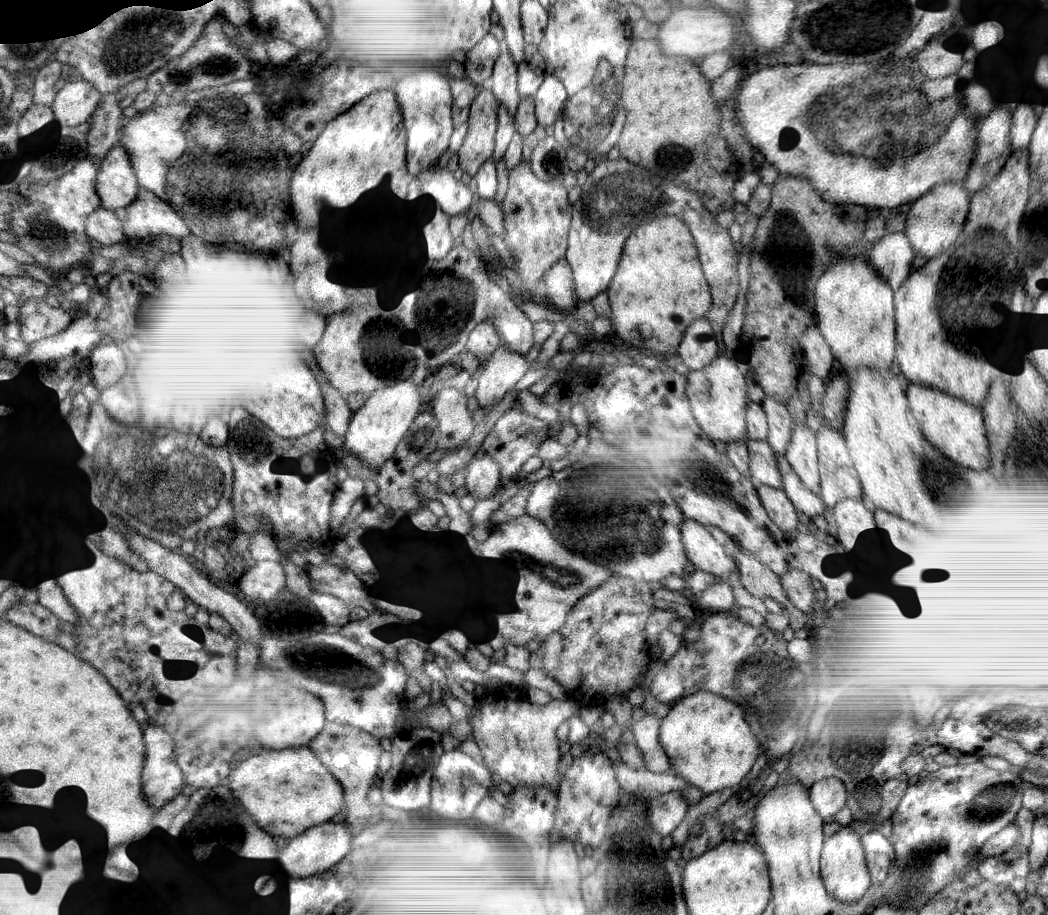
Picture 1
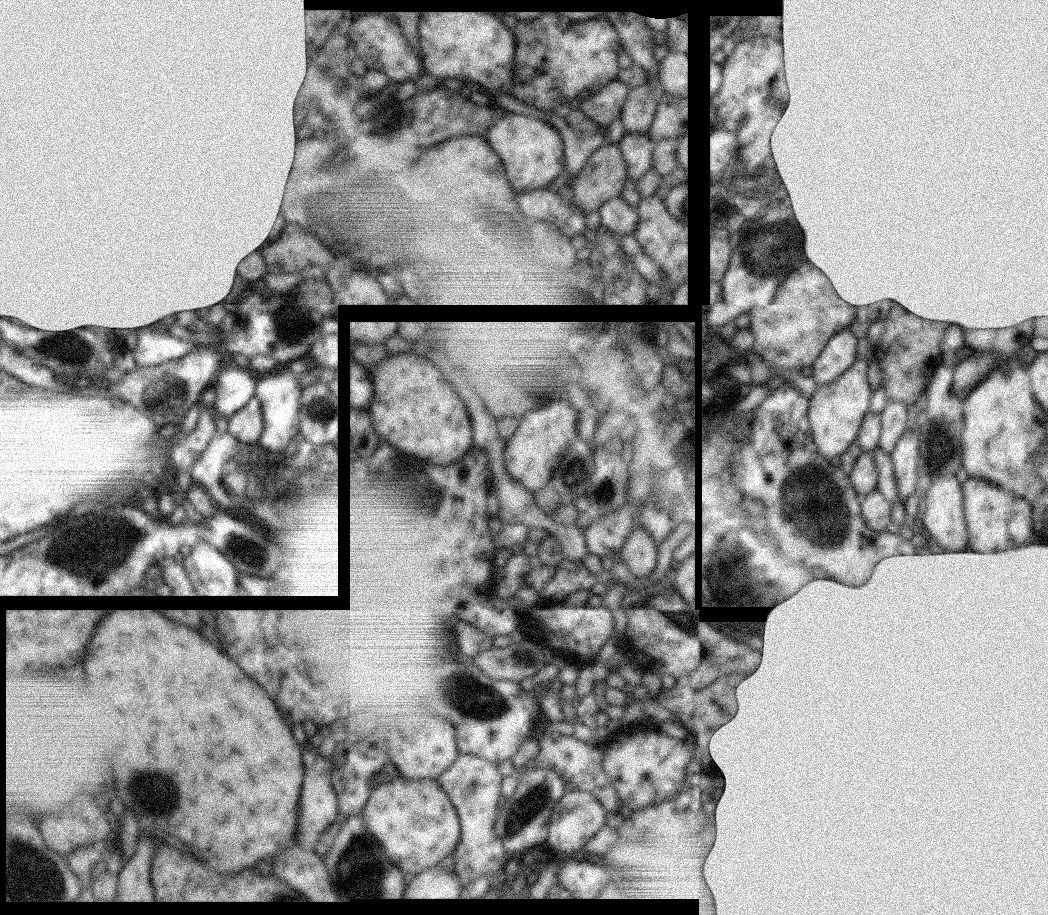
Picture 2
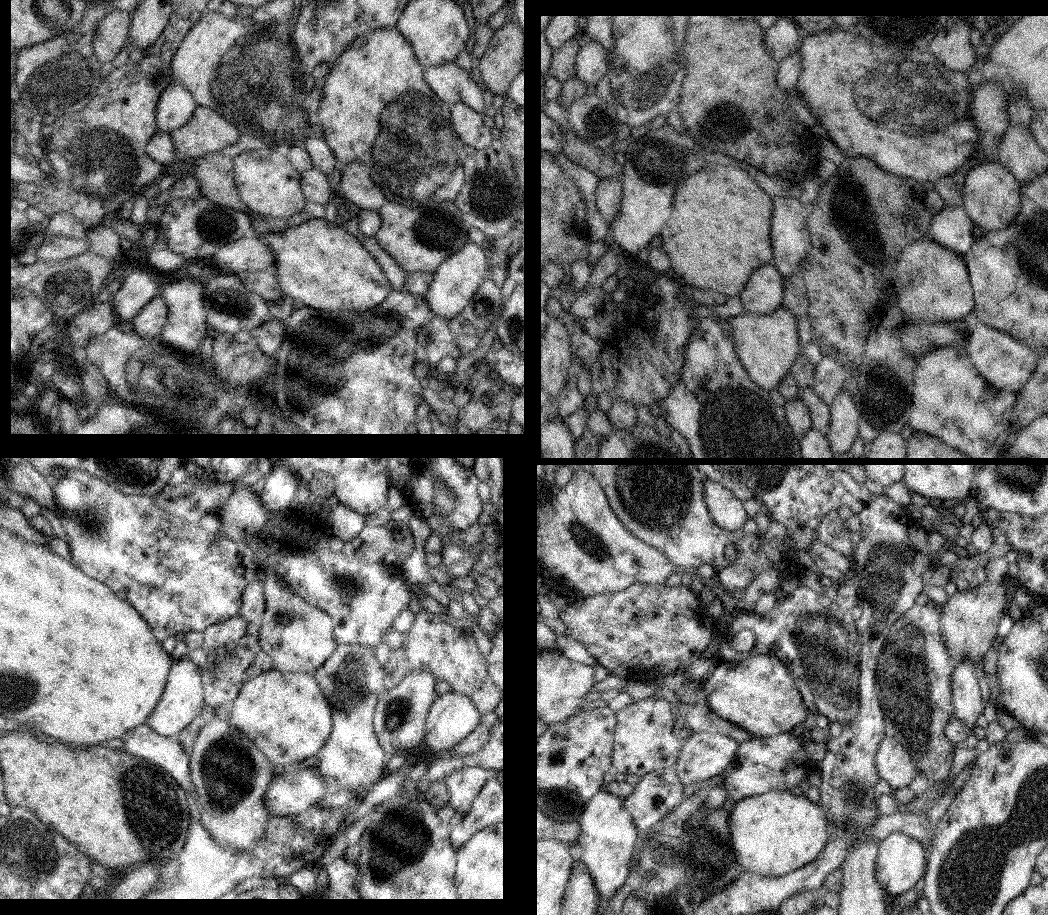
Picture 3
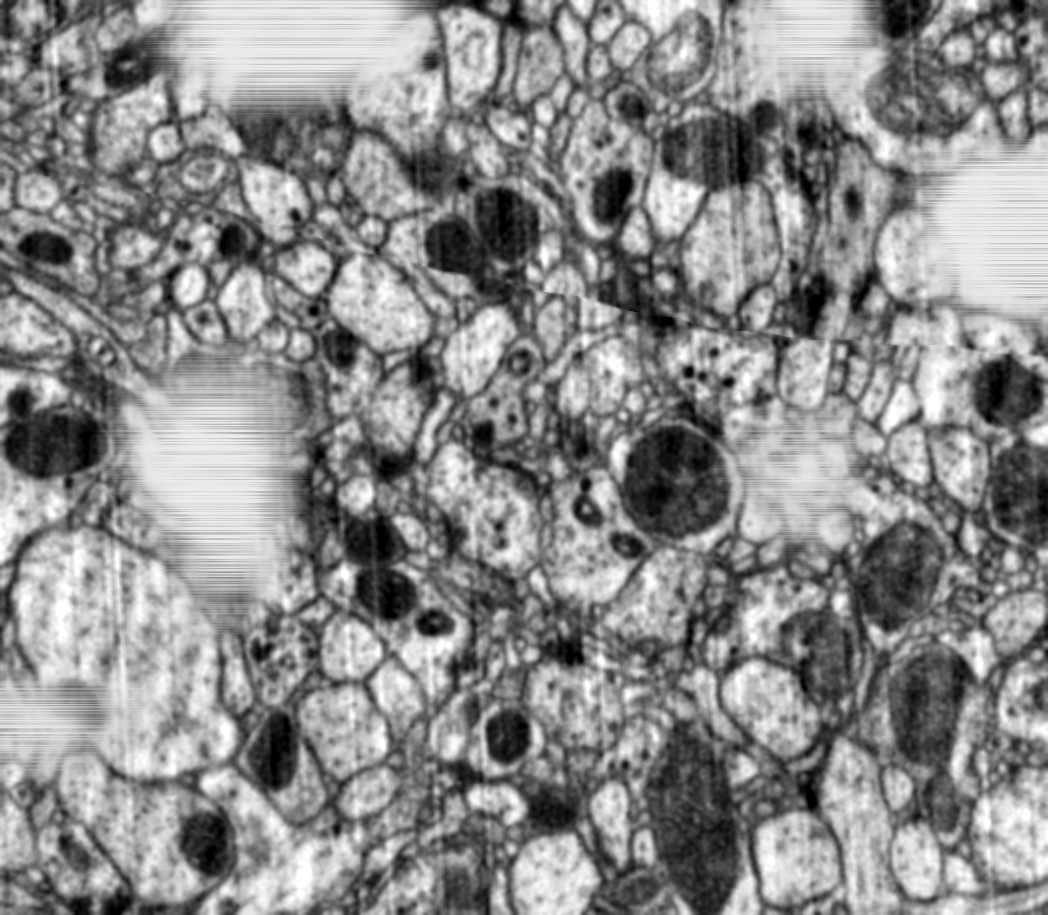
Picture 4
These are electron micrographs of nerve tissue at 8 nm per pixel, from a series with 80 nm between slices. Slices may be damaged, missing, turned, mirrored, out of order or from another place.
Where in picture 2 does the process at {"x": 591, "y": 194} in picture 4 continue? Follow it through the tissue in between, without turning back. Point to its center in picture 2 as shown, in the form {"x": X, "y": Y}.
{"x": 681, "y": 249}

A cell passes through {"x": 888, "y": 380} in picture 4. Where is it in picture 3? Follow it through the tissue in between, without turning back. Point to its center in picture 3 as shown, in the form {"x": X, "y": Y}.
{"x": 842, "y": 431}

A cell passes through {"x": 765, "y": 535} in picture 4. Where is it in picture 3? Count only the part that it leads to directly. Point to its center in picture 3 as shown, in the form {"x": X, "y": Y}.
{"x": 727, "y": 512}

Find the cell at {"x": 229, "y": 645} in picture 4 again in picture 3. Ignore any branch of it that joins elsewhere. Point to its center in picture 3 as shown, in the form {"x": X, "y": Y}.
{"x": 183, "y": 702}

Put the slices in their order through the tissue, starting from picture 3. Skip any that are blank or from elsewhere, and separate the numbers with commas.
3, 2, 1, 4

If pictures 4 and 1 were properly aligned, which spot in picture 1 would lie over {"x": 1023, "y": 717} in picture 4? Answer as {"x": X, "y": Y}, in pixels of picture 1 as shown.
{"x": 964, "y": 731}

